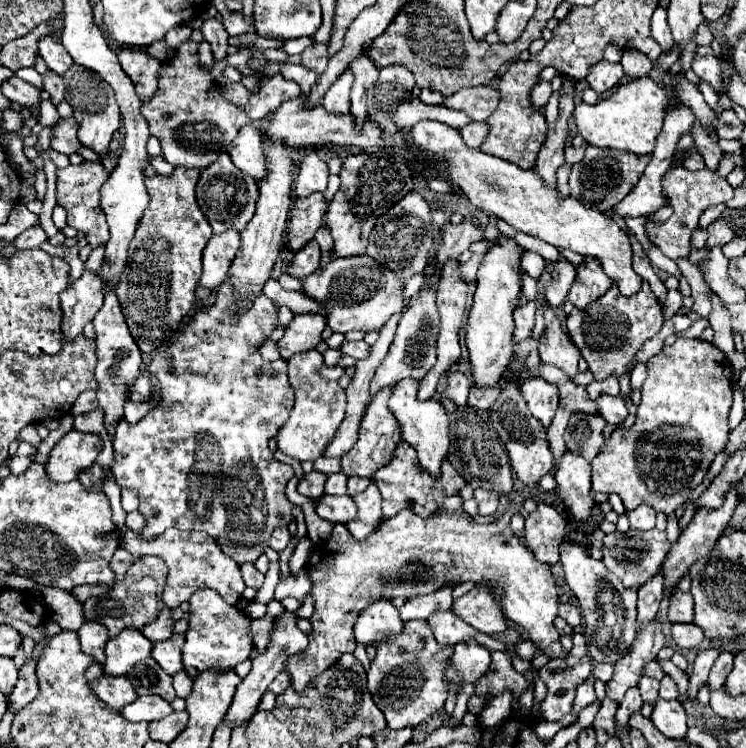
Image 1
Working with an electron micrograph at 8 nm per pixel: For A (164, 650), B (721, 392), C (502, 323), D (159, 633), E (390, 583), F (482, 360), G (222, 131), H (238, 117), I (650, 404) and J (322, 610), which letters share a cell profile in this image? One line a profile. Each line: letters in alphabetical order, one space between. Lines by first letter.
A
B I
C F
D
E J
G H

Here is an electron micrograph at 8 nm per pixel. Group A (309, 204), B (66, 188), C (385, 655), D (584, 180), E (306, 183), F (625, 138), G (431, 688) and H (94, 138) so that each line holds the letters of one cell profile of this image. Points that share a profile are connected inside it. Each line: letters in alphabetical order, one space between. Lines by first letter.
A
B
C G
D
E
F
H

